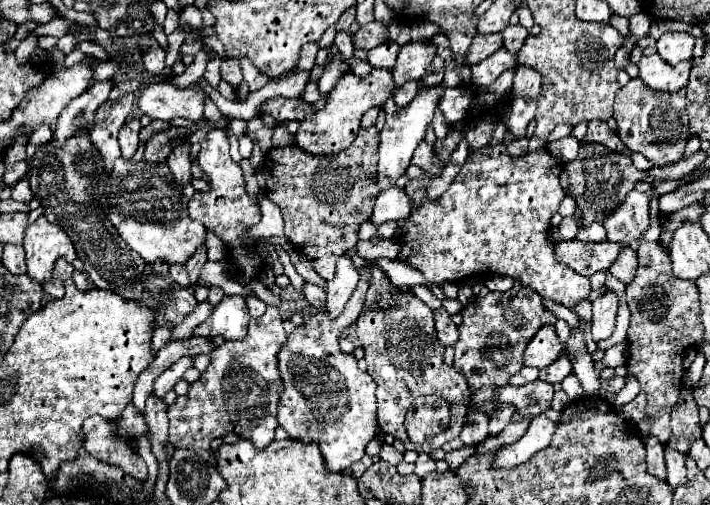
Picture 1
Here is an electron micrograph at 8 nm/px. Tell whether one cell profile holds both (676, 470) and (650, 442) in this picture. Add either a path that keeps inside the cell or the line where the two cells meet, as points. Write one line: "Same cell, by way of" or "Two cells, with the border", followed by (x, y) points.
Two cells, with the border (665, 447), (664, 458), (667, 470), (666, 480)

